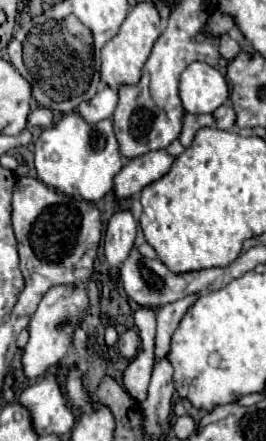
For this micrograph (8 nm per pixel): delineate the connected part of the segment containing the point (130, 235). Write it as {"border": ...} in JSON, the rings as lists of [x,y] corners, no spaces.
{"border":[[[126,210],[116,212],[108,222],[104,252],[106,252],[106,260],[110,264],[110,274],[114,278],[118,278],[124,260],[128,258],[130,250],[134,248],[136,226],[138,224],[136,224],[134,216],[130,212],[126,212]]]}

